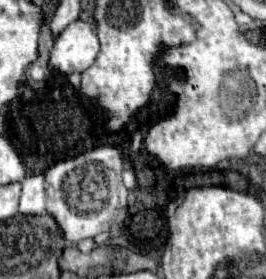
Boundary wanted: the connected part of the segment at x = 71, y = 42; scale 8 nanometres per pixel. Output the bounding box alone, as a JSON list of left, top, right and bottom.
[48,20,100,76]

